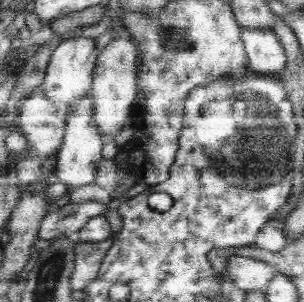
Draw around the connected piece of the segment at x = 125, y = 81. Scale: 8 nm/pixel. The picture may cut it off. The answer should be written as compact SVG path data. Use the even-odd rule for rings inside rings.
M127 29L123 31L126 35L121 38L112 39L104 49L99 52L96 66L93 72L93 83L91 87L92 101L94 101L94 118L100 132L103 135L116 136L121 128L127 124L127 116L131 113L132 102L136 96L136 56L137 48L135 42L129 38Z

